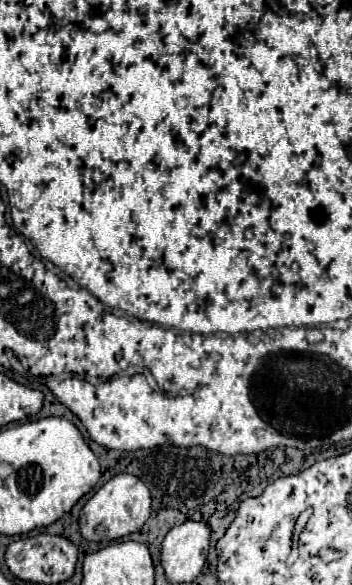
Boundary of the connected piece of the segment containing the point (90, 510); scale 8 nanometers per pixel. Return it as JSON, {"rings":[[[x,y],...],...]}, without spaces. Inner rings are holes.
{"rings":[[[119,474],[113,476],[107,484],[103,484],[83,506],[79,516],[81,536],[91,542],[107,542],[107,538],[119,540],[137,532],[151,514],[151,492],[149,488],[133,474]]]}

